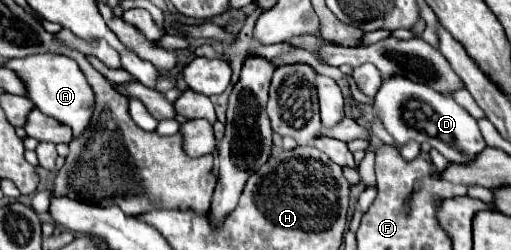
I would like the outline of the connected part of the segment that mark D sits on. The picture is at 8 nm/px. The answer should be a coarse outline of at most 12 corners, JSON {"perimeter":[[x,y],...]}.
{"perimeter":[[403,75],[383,79],[375,117],[395,139],[451,163],[487,147],[453,97]]}

